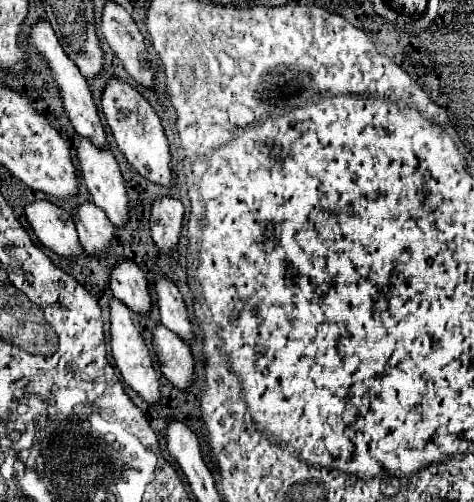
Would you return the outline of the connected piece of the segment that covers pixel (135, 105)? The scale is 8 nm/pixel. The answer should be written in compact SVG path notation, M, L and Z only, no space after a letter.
M112 79L102 95L102 111L128 163L148 181L162 187L174 187L172 169L170 169L170 159L172 159L170 145L166 139L164 127L160 123L160 117L150 107L150 103L128 83L122 83L120 79Z

